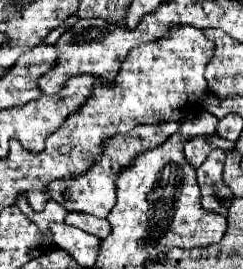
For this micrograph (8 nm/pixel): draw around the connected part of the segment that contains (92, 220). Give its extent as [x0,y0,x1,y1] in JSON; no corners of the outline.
[65,213,111,239]

